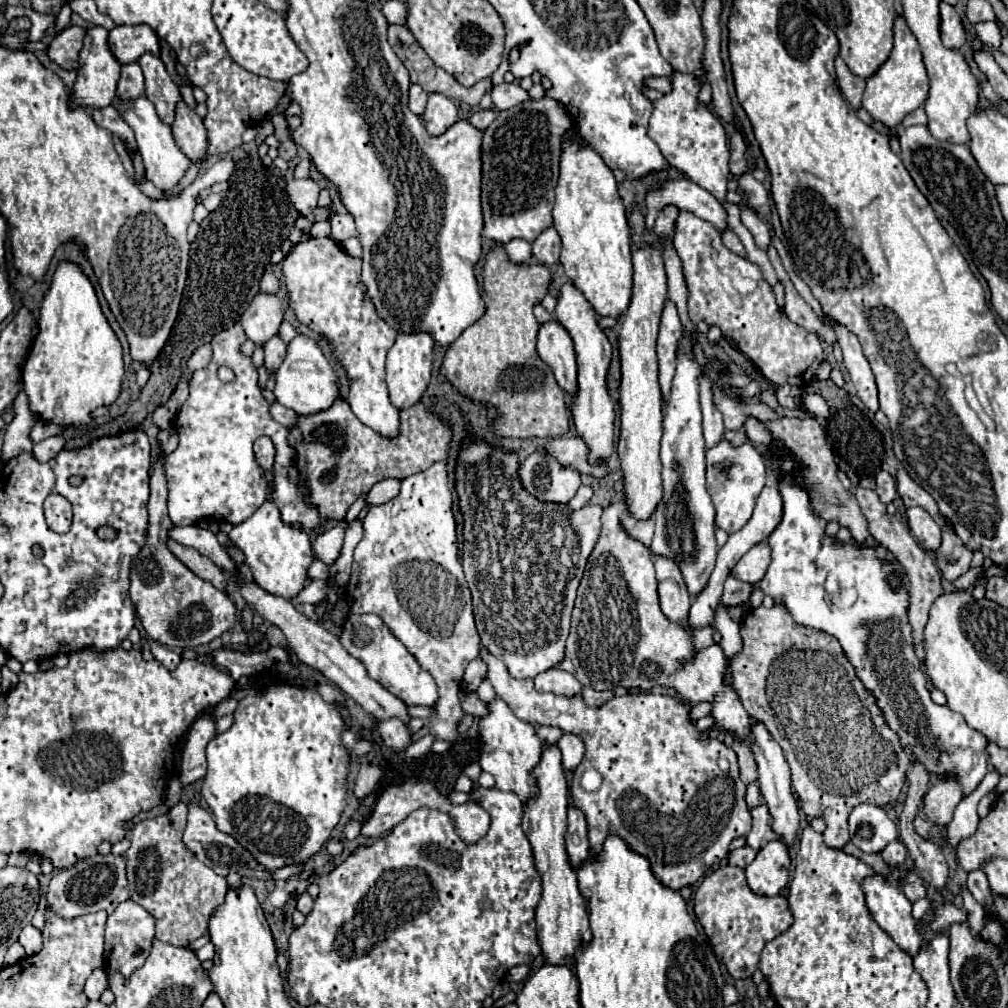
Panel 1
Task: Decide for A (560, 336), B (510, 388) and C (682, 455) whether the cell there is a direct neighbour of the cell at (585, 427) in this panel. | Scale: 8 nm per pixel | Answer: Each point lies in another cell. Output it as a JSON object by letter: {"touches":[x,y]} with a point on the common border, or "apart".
{"A":{"touches":[574,351]},"B":{"touches":[569,414]},"C":"apart"}

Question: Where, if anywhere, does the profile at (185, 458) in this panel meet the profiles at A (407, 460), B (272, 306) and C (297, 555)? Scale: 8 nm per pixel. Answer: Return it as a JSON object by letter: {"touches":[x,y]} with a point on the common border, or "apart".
{"A":{"touches":[298,475]},"B":{"touches":[243,330]},"C":{"touches":[280,515]}}

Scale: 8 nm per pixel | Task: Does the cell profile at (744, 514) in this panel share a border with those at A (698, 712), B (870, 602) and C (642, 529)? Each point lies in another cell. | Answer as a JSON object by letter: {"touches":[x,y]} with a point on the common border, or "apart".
{"A":"apart","B":{"touches":[761,453]},"C":"apart"}

